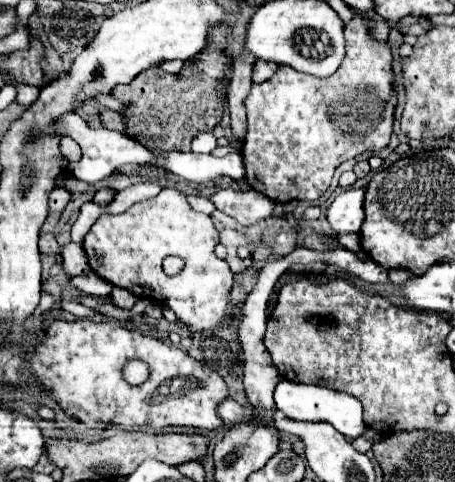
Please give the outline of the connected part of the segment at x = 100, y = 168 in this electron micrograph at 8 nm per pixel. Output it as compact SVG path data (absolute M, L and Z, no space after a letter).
M65 112L53 126L53 136L71 136L83 150L83 158L77 164L71 164L71 174L83 182L95 184L107 176L111 176L117 168L121 168L123 164L147 164L153 162L153 154L141 146L137 140L121 134L121 132L113 132L107 128L91 128L77 112Z

